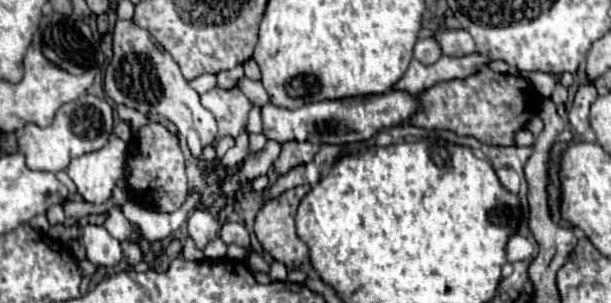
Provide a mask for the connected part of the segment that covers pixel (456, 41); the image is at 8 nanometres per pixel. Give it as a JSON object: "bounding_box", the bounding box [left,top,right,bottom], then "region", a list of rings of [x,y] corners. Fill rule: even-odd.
{"bounding_box":[434,29,476,57],"region":[[[438,29],[434,33],[434,39],[440,45],[442,55],[464,57],[464,55],[470,55],[476,51],[470,33],[464,29]]]}

